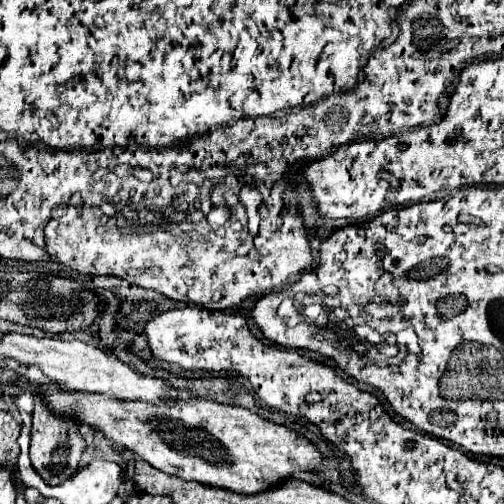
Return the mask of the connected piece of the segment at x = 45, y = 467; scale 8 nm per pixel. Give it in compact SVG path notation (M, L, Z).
M35 398L33 410L33 428L31 428L31 464L35 472L49 486L65 482L79 468L79 458L83 456L85 440L77 434L77 424L71 418L59 418L47 410L41 398Z

